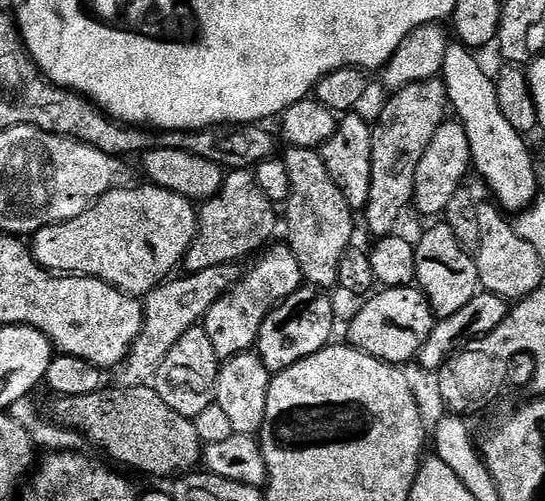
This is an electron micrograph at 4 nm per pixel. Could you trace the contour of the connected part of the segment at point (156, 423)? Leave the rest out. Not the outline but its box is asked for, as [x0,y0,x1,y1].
[53,386,202,478]

